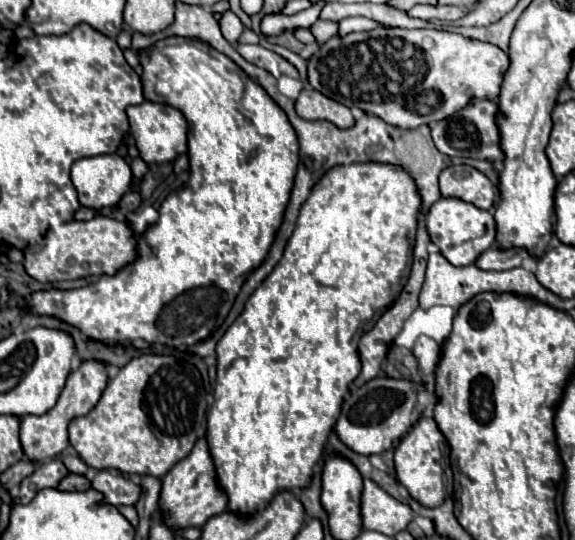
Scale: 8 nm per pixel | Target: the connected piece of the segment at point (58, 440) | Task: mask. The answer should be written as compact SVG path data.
M84 362L80 364L66 380L66 386L56 402L56 406L42 414L42 416L24 416L20 420L20 444L24 450L24 456L30 462L44 462L48 458L56 458L60 456L70 444L68 444L68 424L72 418L84 416L86 412L90 412L96 402L100 400L104 388L106 388L106 366L100 362Z

